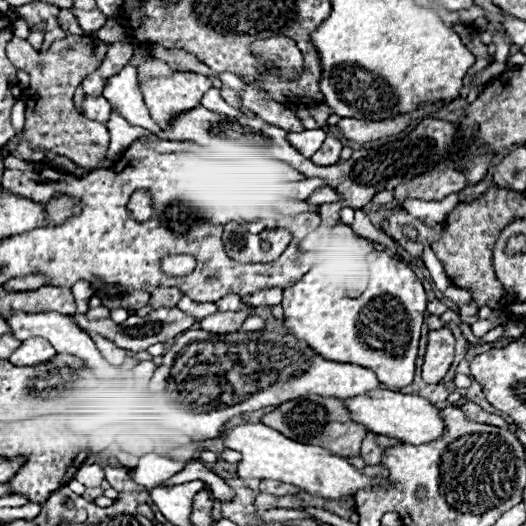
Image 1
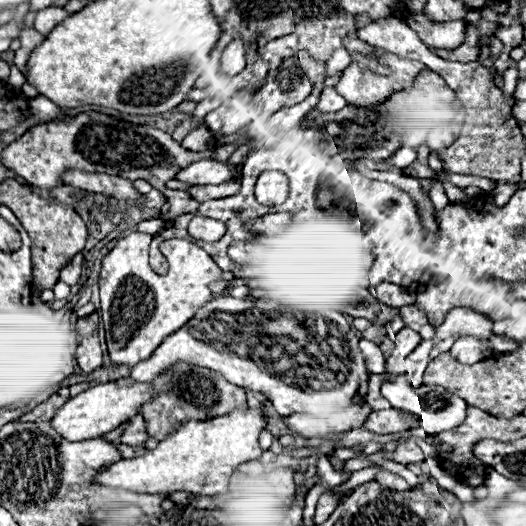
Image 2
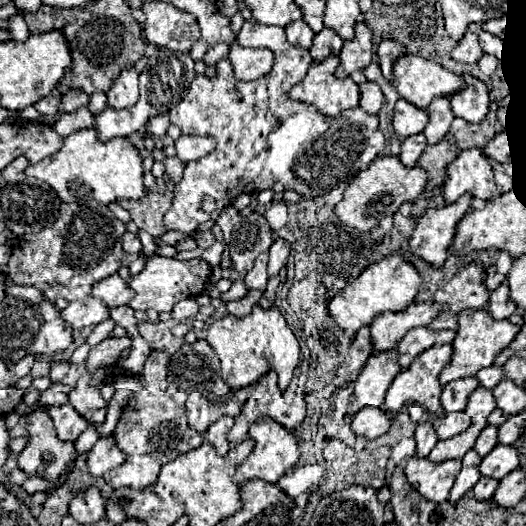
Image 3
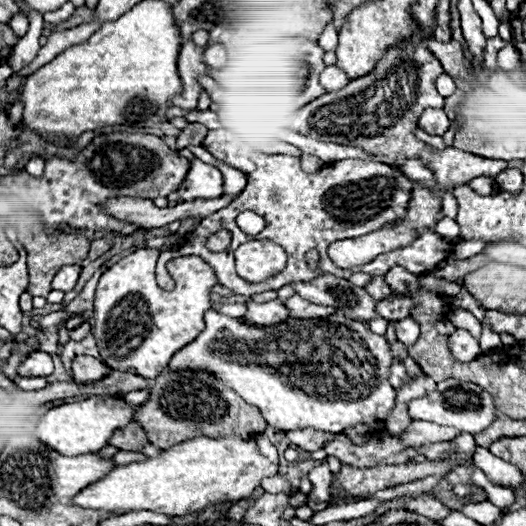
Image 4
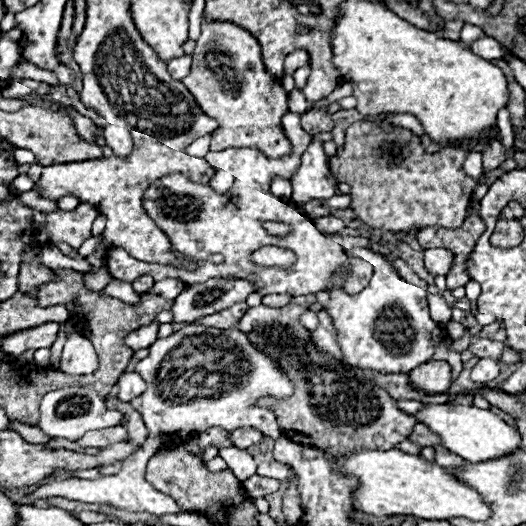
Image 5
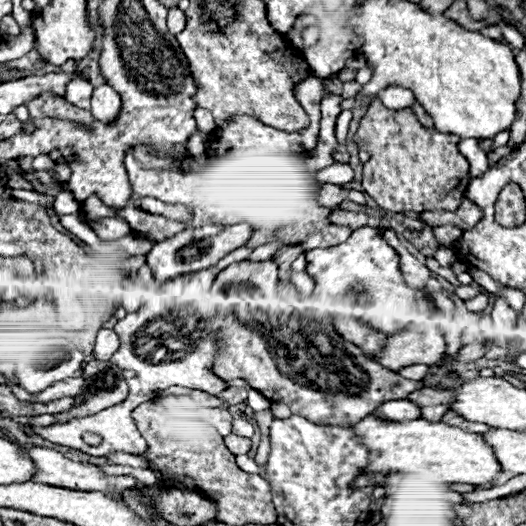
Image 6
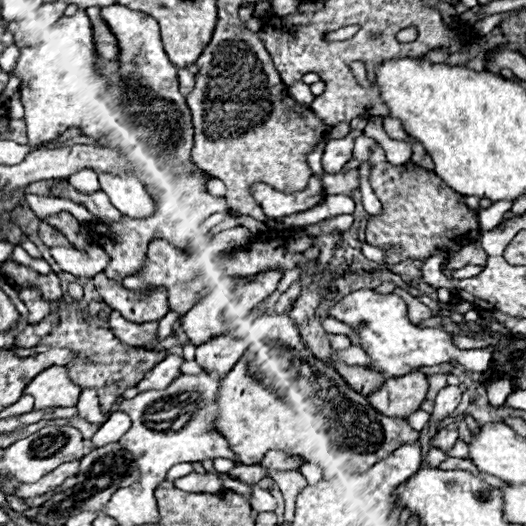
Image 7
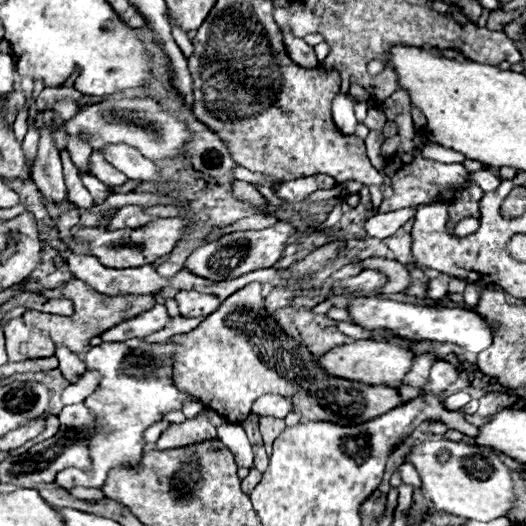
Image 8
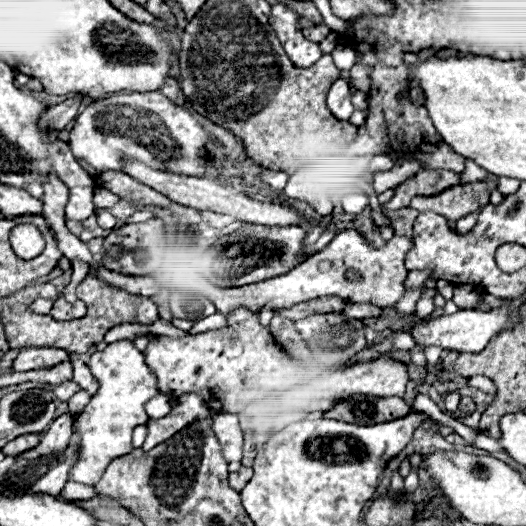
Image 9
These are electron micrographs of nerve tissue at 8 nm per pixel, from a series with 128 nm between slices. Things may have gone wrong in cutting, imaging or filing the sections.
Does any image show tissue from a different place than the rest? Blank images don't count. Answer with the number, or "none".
3

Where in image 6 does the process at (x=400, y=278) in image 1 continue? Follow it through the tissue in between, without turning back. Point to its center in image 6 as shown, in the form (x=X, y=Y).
(x=359, y=289)

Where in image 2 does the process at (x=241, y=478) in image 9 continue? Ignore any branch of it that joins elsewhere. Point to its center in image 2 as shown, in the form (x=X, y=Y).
(x=254, y=469)

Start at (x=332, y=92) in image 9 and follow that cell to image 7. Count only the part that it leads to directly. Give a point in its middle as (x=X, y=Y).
(x=337, y=154)

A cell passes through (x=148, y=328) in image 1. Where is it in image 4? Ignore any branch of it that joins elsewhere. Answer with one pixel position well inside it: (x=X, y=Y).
(x=328, y=290)

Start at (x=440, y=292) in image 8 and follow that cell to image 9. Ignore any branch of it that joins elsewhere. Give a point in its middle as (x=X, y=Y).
(x=425, y=307)

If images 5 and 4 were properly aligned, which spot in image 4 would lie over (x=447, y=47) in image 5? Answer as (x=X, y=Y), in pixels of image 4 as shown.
(x=64, y=57)

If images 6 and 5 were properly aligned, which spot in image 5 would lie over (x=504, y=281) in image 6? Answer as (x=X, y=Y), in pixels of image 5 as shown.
(x=492, y=292)

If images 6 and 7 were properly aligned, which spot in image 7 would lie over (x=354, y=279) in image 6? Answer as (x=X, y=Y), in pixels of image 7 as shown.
(x=377, y=332)

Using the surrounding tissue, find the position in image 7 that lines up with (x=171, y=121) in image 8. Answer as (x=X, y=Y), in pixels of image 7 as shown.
(x=162, y=149)

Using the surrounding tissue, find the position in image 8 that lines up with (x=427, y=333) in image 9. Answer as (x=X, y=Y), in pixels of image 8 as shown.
(x=431, y=327)

